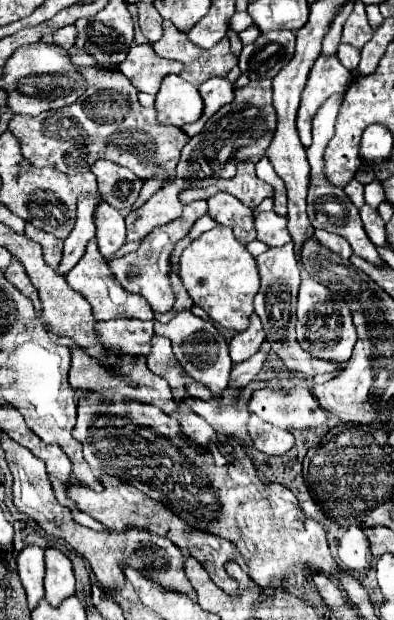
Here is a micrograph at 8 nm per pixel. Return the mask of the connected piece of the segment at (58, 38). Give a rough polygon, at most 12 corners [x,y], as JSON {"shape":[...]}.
{"shape":[[67,25],[53,35],[45,35],[45,43],[71,49],[77,39],[75,25]]}

